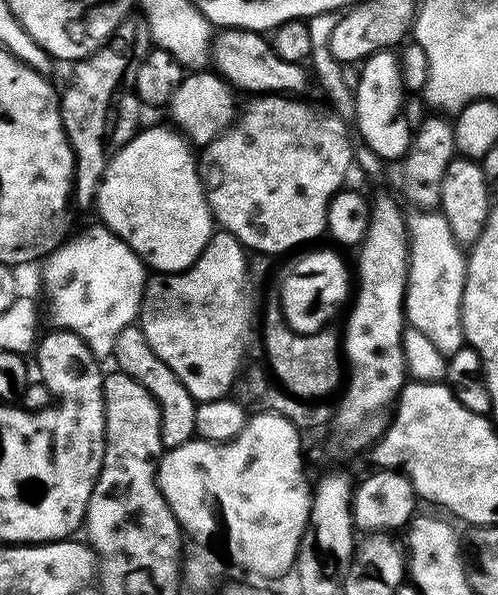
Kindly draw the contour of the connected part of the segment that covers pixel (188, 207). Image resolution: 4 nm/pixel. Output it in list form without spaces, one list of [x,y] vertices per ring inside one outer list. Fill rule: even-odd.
[[[166,125],[166,127],[148,127],[144,130],[139,130],[135,136],[131,138],[120,149],[118,155],[114,155],[114,159],[106,167],[106,175],[100,184],[100,190],[96,193],[96,204],[94,206],[95,212],[100,212],[99,220],[106,228],[114,235],[124,240],[126,244],[135,251],[137,256],[141,258],[145,266],[156,273],[177,273],[184,272],[189,266],[193,264],[200,257],[201,252],[208,245],[209,239],[214,232],[214,218],[212,212],[209,211],[208,201],[205,198],[204,186],[201,183],[199,162],[197,154],[188,139],[184,137],[179,130]]]

